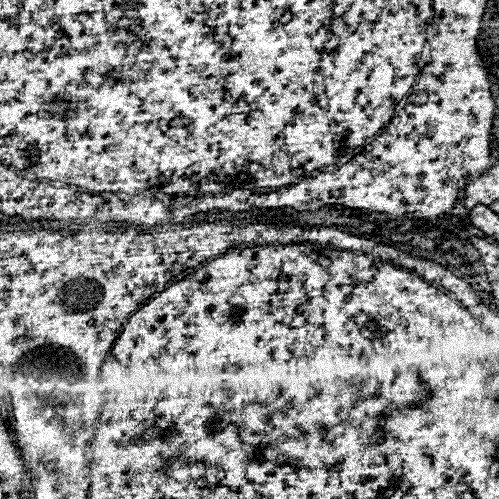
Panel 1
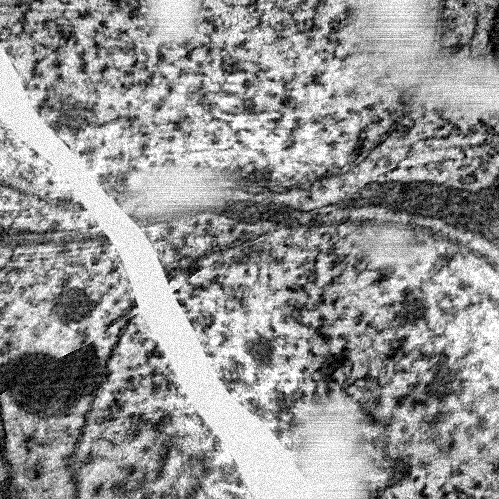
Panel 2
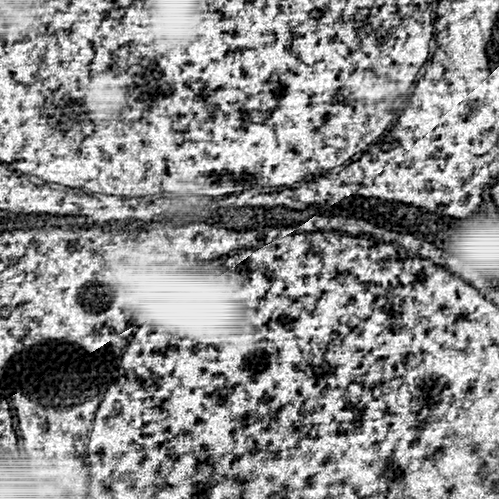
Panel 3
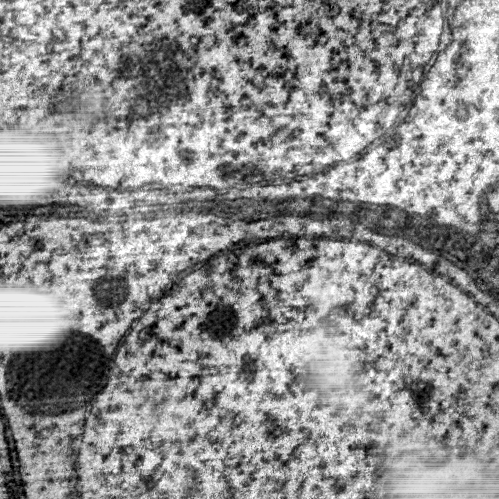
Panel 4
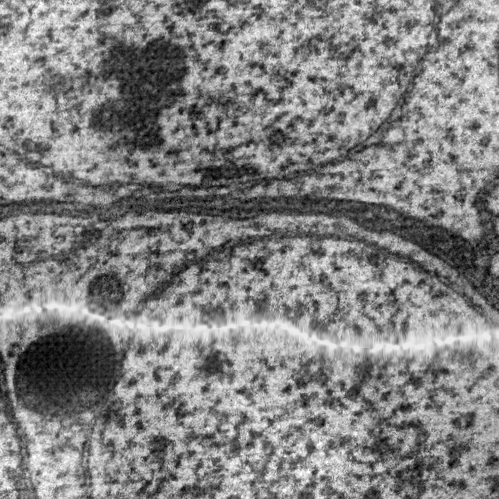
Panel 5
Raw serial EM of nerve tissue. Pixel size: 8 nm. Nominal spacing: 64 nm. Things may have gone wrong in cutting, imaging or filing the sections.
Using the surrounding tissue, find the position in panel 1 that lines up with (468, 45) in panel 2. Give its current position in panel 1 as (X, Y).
(458, 51)

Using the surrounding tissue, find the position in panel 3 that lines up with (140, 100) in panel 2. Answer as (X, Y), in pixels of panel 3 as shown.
(134, 99)

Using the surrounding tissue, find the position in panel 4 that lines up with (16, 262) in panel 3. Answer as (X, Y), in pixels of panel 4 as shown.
(26, 255)

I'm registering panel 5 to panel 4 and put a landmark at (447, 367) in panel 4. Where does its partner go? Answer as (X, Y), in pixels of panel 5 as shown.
(456, 366)

